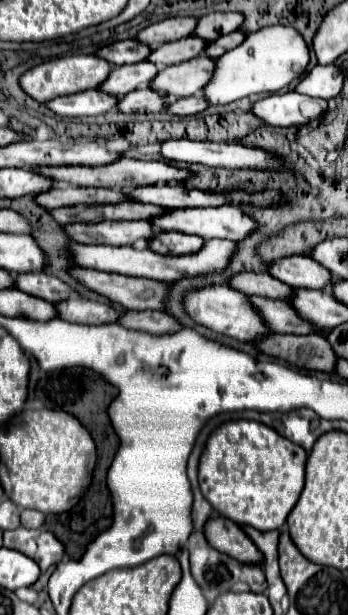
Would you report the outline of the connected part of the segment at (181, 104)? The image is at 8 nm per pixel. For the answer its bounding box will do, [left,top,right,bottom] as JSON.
[165,94,209,116]

